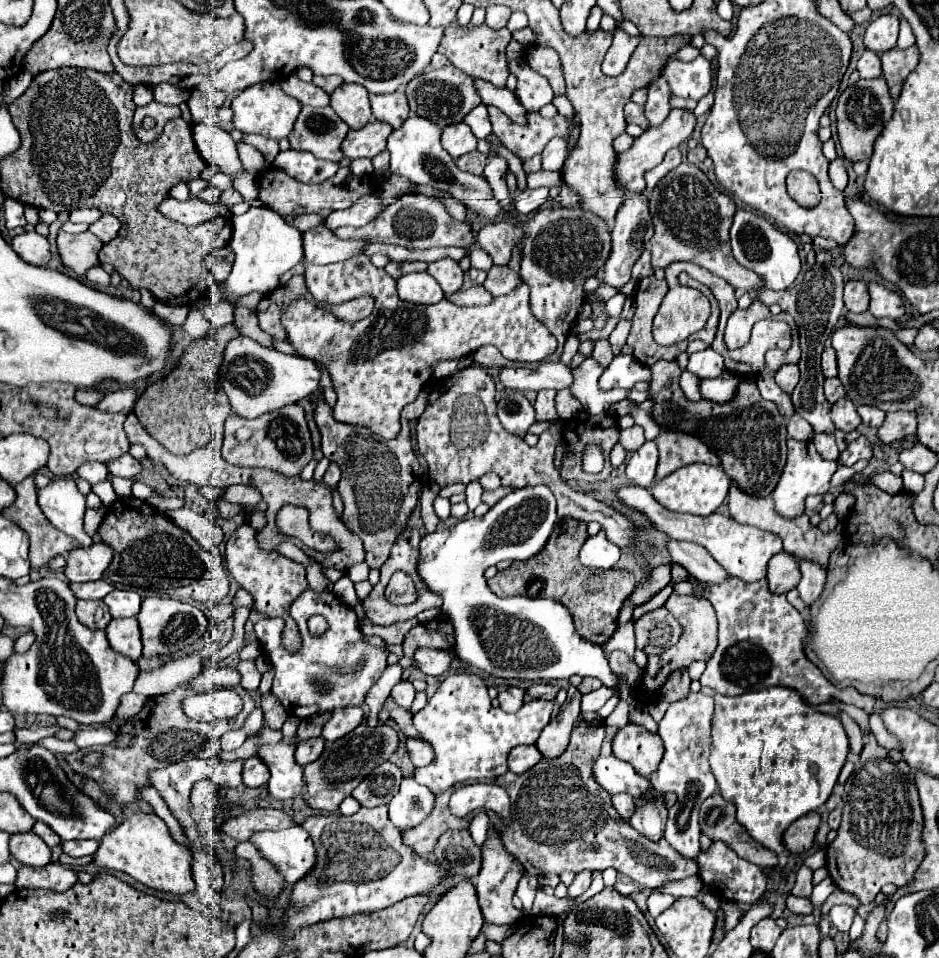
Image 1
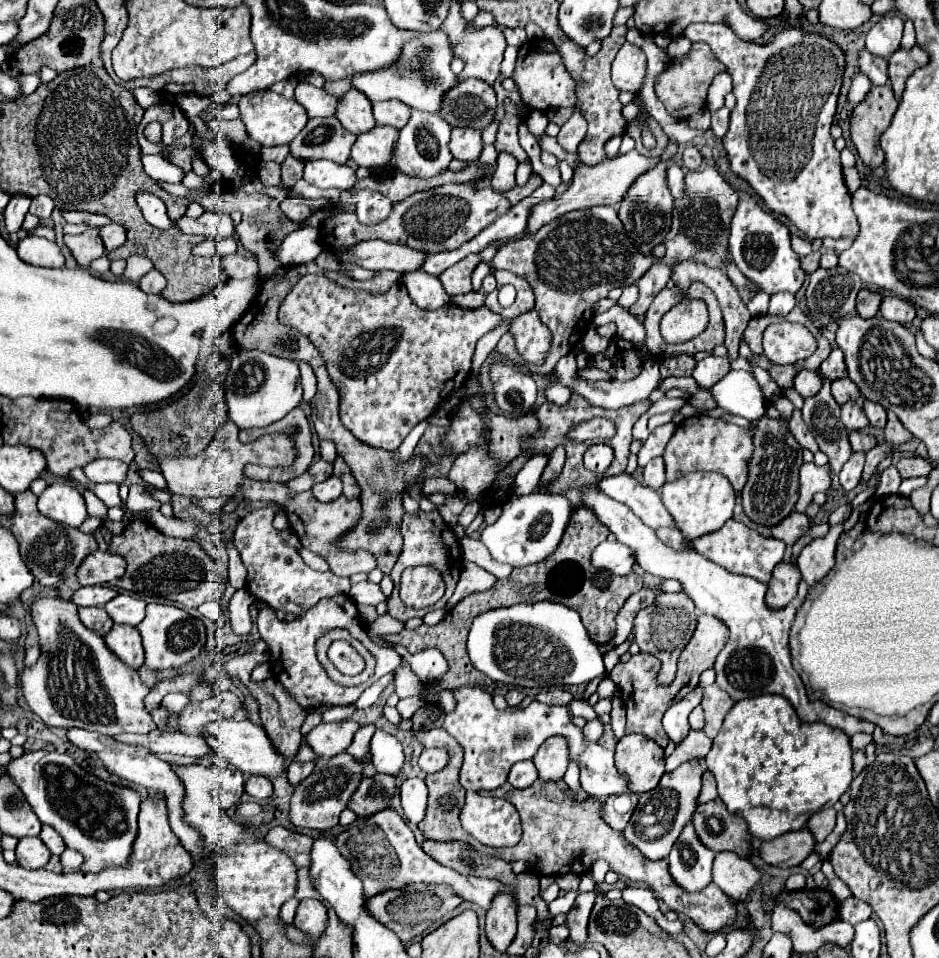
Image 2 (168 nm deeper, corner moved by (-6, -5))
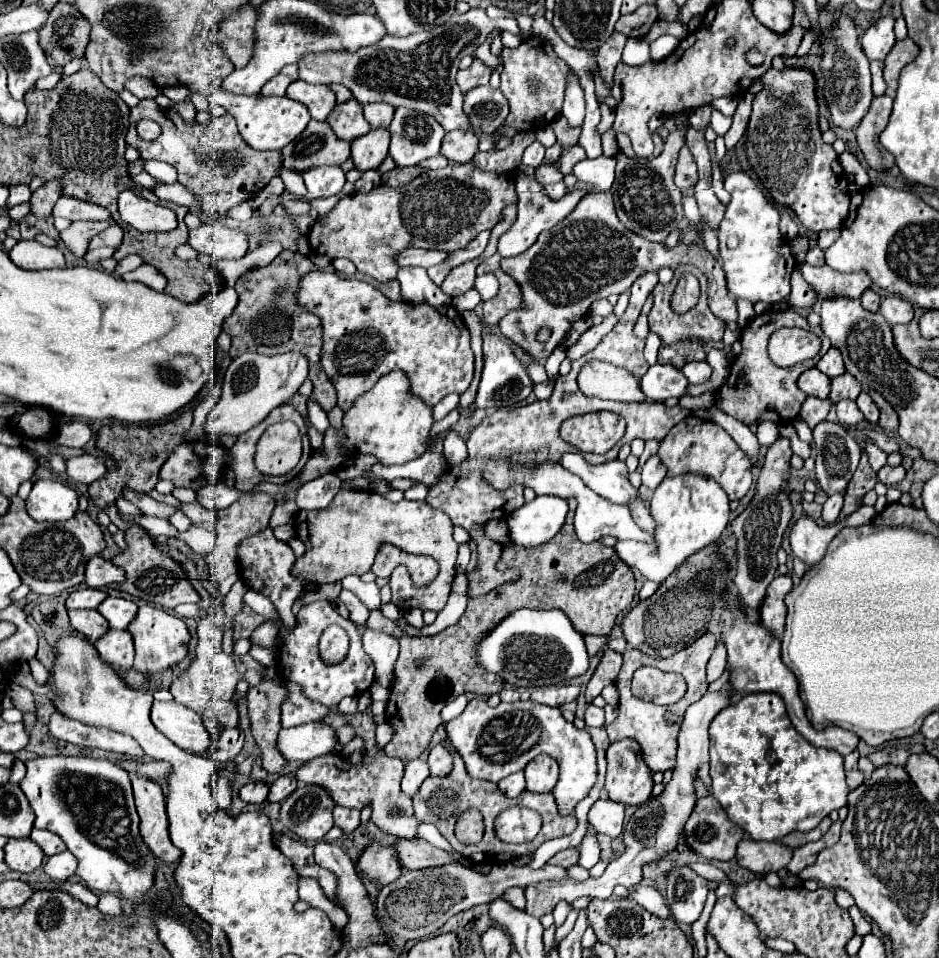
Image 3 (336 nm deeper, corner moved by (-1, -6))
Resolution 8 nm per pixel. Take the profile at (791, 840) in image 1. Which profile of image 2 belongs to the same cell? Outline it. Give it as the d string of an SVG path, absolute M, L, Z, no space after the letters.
M798 829L792 833L784 833L772 841L754 839L752 847L760 851L760 857L768 865L776 865L782 869L800 865L814 849L814 837L808 829Z

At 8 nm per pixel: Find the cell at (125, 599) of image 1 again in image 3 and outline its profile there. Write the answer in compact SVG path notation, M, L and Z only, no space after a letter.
M109 596L109 598L105 598L99 604L97 612L101 612L107 618L111 628L123 630L137 616L137 604L131 602L131 600L125 600L125 598L113 598L113 596Z

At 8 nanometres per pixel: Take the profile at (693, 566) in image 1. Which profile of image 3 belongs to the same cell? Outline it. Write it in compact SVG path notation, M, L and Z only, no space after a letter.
M635 502L635 506L629 506L629 508L631 508L633 520L635 520L643 530L647 530L649 534L655 534L657 524L655 524L653 516L649 514L649 510L645 508L645 504L643 504L643 502Z

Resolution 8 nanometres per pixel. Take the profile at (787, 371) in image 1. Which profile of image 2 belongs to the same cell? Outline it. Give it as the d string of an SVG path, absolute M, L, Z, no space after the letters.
M800 371L794 379L794 389L802 395L802 397L812 397L822 389L822 377L818 371Z

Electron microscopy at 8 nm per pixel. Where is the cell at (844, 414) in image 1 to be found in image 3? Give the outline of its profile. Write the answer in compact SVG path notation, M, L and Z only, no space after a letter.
M841 400L841 402L837 402L835 406L837 406L839 424L843 424L843 426L857 426L859 422L865 420L853 400Z

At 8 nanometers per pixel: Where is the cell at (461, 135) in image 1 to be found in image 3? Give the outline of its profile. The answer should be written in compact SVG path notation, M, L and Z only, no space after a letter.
M451 130L443 138L441 154L457 164L467 164L475 156L479 146L479 136L471 130Z

